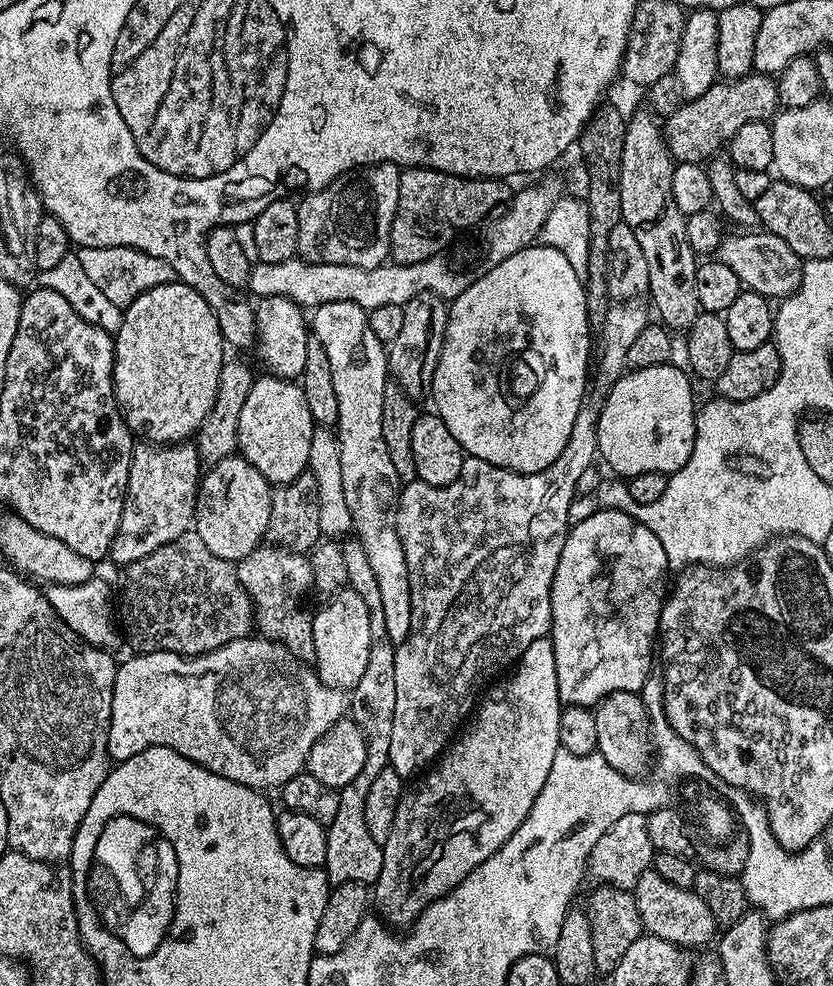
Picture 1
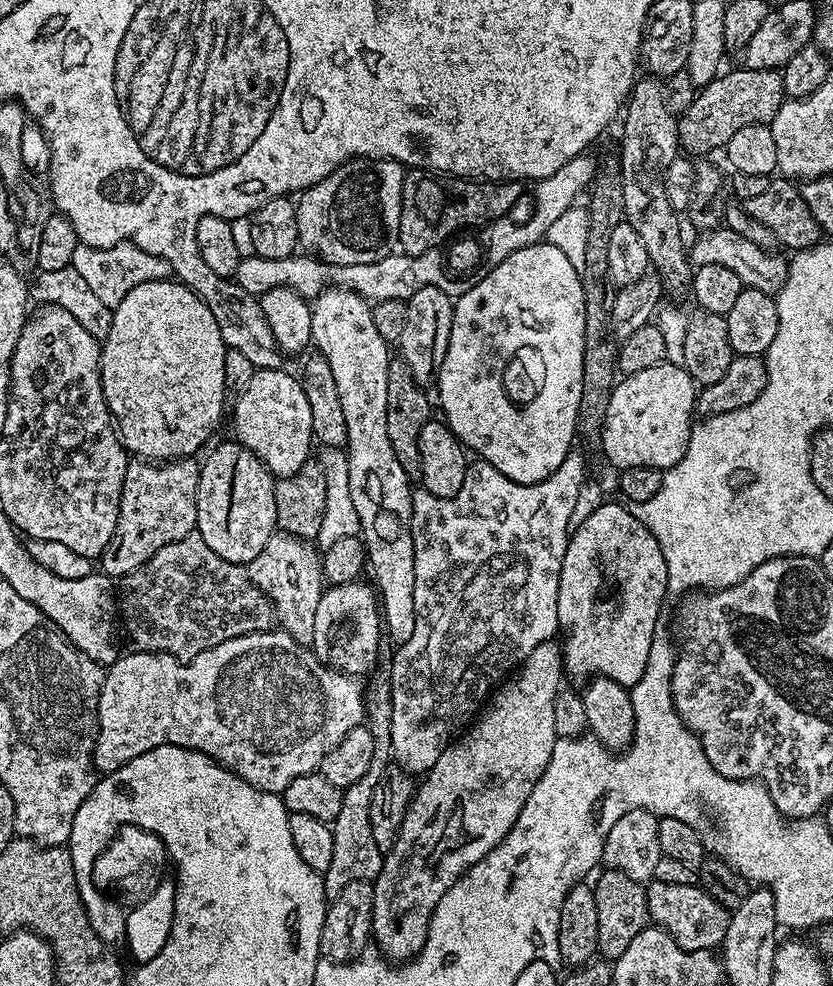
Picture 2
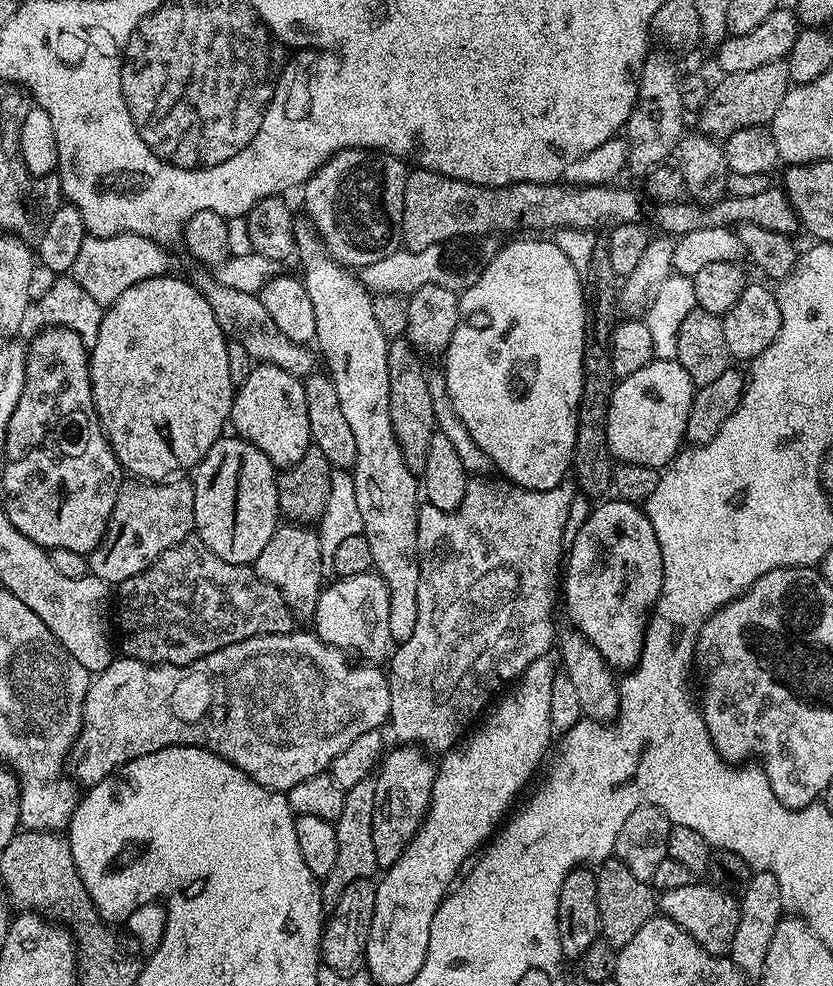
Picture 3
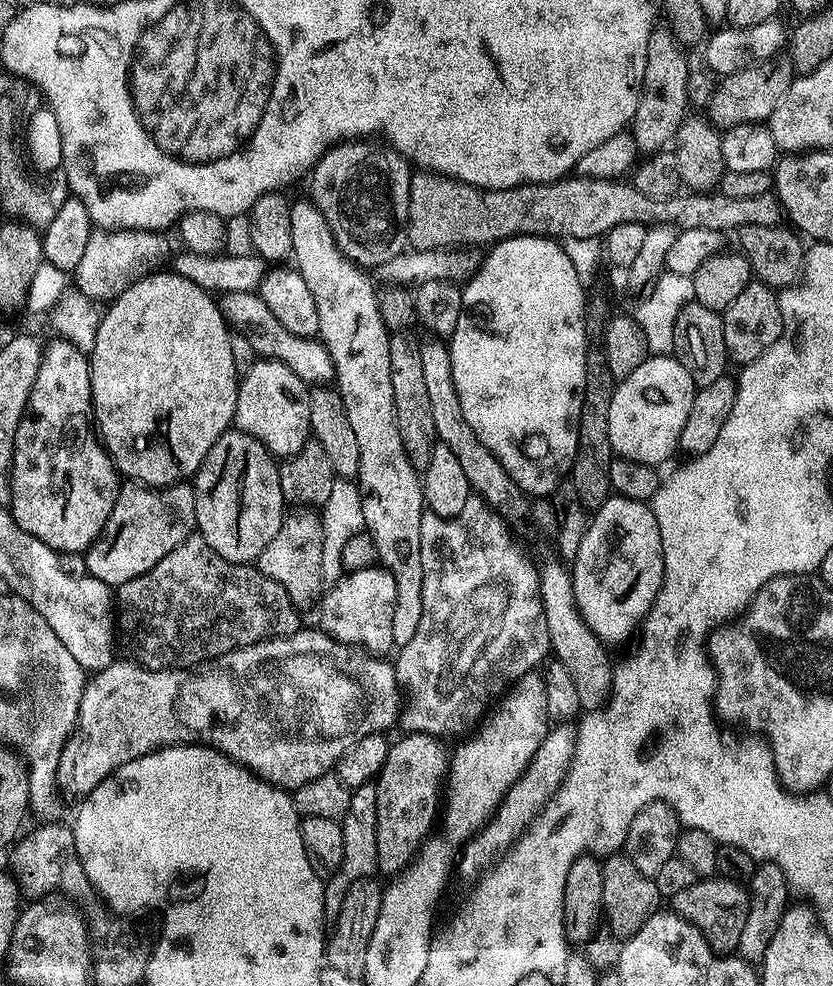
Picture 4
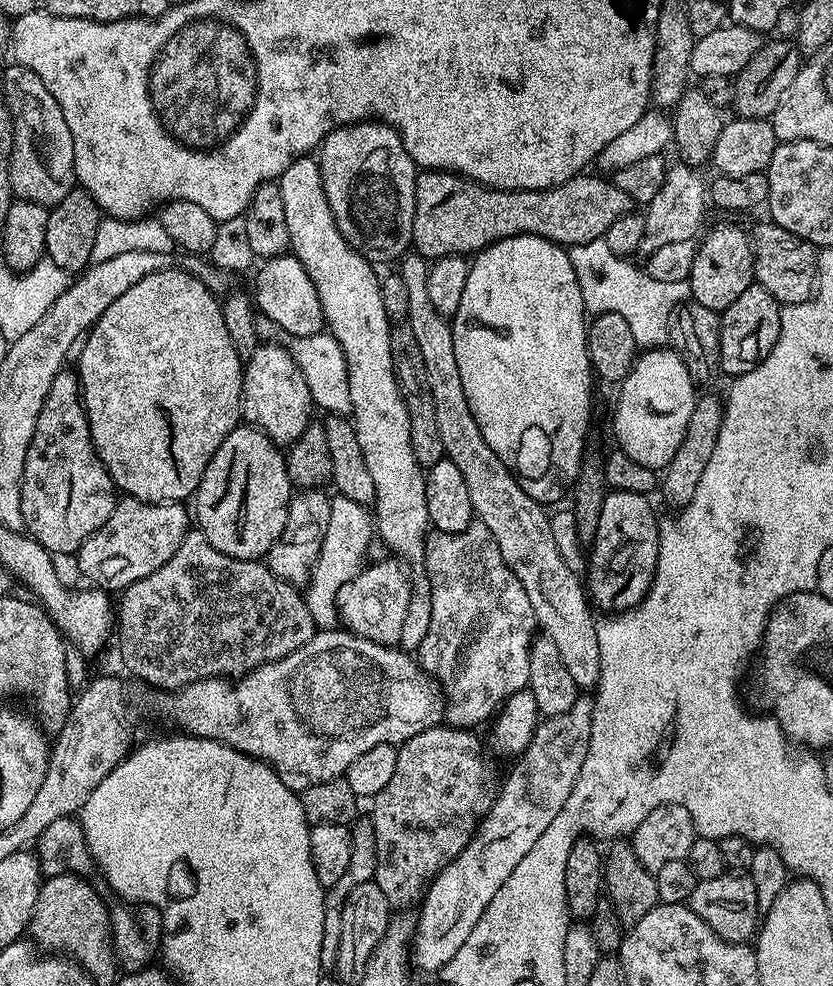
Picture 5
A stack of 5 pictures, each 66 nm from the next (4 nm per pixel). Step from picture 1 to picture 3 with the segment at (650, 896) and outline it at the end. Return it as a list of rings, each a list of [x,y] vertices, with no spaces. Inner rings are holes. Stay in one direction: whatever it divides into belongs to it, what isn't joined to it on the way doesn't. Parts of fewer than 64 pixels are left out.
[[[693,882],[678,886],[678,890],[666,890],[658,896],[658,908],[663,916],[670,918],[694,942],[698,942],[712,956],[728,956],[734,946],[734,933],[738,931],[740,901],[731,891],[711,882]]]

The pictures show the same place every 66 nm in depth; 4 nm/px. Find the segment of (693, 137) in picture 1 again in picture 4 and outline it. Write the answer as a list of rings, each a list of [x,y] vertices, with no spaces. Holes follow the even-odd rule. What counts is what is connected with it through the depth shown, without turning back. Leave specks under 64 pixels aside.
[[[777,54],[750,65],[737,73],[725,75],[716,85],[716,93],[708,103],[706,115],[717,128],[727,130],[739,124],[759,124],[774,114],[774,106],[782,102],[782,94],[792,84],[794,69],[792,59],[786,54]]]

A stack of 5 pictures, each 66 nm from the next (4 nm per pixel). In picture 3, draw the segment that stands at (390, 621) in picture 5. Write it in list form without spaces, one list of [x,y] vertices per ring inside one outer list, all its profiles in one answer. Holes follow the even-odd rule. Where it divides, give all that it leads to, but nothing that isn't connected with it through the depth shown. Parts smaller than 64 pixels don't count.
[[[356,572],[341,580],[329,583],[318,598],[314,617],[314,631],[319,639],[343,650],[345,653],[357,652],[357,657],[372,662],[380,660],[393,647],[390,638],[390,596],[386,582],[379,574],[363,576]]]

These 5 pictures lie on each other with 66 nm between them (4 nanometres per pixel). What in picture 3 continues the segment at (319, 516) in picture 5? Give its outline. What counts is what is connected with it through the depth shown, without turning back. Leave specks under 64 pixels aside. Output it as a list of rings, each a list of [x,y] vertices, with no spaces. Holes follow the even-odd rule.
[[[300,522],[281,523],[270,542],[266,542],[262,554],[258,554],[254,567],[262,579],[270,582],[270,586],[274,586],[278,594],[286,598],[286,606],[297,621],[311,621],[315,617],[318,598],[326,587],[326,565],[322,562],[320,534],[315,527]]]

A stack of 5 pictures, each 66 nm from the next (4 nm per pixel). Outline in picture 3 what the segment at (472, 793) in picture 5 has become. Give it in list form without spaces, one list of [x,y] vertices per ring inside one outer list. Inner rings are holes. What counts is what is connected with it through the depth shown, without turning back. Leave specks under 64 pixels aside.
[[[396,746],[391,752],[392,749],[381,759],[374,776],[374,858],[380,870],[386,870],[398,862],[420,829],[430,806],[437,769],[433,757],[419,746]]]

